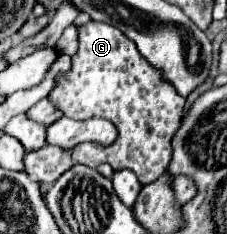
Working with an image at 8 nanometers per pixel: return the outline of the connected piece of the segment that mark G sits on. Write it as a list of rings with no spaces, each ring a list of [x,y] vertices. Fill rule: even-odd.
[[[86,22],[78,28],[78,42],[80,48],[72,56],[72,70],[66,78],[60,78],[48,98],[68,118],[110,120],[118,130],[118,138],[110,146],[98,142],[78,144],[72,150],[74,162],[90,168],[108,162],[114,172],[128,168],[138,176],[142,186],[158,180],[172,158],[172,138],[180,128],[186,100],[162,80],[160,72],[144,60],[136,44],[118,28],[102,22]]]

